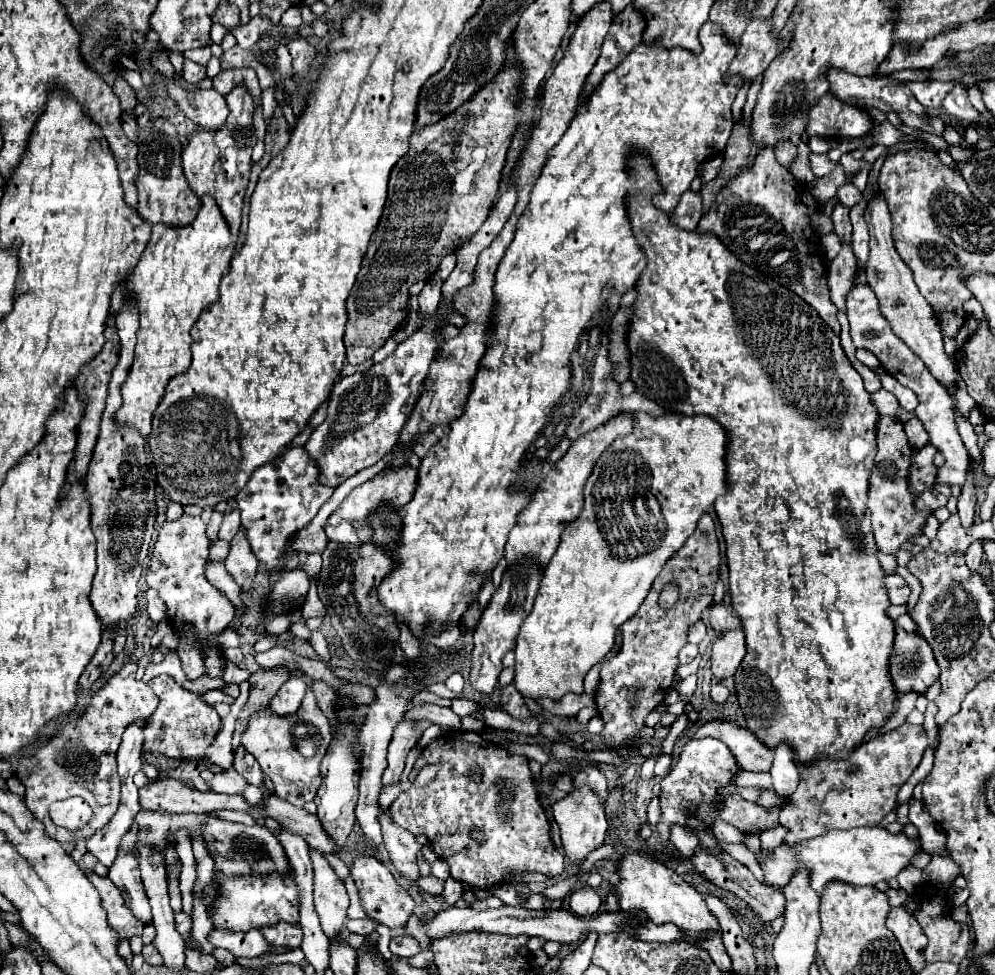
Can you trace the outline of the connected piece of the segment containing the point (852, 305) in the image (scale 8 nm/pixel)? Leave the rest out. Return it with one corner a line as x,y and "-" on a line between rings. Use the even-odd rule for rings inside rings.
868,284
864,286
856,286
848,296
846,296
846,306
848,306
848,322
850,322
850,336
856,348
866,348
870,352
876,354
876,358
880,360
880,364
886,368
888,374
892,374
900,384
908,386
910,390
914,390
920,398
918,410
914,412
926,432
930,434
930,444
934,444
946,458
944,466
938,468
936,478
944,484
958,484
962,486
962,482
966,482
970,470
972,470
972,458
968,456
968,450
956,430
956,414
954,414
954,400
952,396
946,392
944,386
938,386
938,382
934,382
934,378
930,378
930,372
926,370
924,362
898,338
892,334
886,318
882,318
880,310
878,310
878,302
874,292
870,290

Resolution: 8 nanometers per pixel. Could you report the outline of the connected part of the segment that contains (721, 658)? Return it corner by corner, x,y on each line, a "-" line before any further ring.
736,630
734,634
724,634
716,638
712,646
712,674
718,680
732,678
736,668
740,666
742,658
746,654
746,644
744,644
744,632

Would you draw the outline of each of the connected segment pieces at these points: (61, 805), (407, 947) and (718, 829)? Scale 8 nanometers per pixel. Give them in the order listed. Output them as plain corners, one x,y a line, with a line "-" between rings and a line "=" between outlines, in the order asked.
66,798
50,806
50,818
56,826
62,826
70,832
78,832
92,820
92,810
82,798
=
398,936
390,942
390,950
392,954
396,956
406,956
406,958
412,958
420,952
420,942
416,938
410,938
410,936
=
716,820
714,826
712,826
712,832
718,840
724,840
724,842
738,842
738,844
744,844
744,834
740,830
736,830
732,824
726,824
722,820

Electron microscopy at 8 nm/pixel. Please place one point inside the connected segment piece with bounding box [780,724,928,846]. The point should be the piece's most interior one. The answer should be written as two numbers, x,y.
859,792

